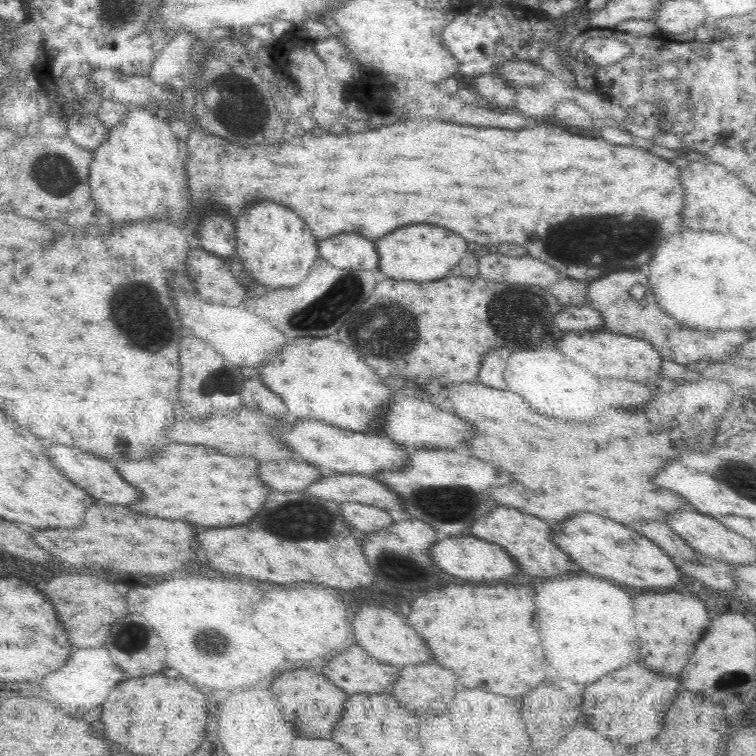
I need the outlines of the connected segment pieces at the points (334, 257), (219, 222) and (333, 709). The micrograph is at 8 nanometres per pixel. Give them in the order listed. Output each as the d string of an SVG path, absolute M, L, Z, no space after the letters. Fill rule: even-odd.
M340 234L317 243L319 257L333 267L341 269L378 268L378 254L374 242L356 236L356 234Z
M208 214L200 220L200 240L208 252L236 260L237 240L234 222L222 214Z
M308 668L284 672L274 680L274 684L270 686L270 692L280 704L283 717L293 722L295 730L300 730L300 734L304 734L304 737L322 739L326 739L326 732L332 732L334 724L342 718L344 702L348 698L340 688L330 684L324 676L312 676ZM298 704L300 704L300 710L296 710L296 714L292 716L292 710L298 708Z

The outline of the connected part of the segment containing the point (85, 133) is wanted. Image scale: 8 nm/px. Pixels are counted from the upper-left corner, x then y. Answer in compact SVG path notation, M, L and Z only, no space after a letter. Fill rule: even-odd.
M72 115L66 118L65 136L76 141L84 149L93 150L106 135L107 127L100 123L98 117L90 115Z

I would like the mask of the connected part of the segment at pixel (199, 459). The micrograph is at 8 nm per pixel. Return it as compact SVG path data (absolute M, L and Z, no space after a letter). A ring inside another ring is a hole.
M167 443L166 448L144 460L110 461L110 464L142 492L142 498L130 504L132 512L180 512L180 514L138 514L174 518L208 528L226 528L246 524L272 491L258 477L260 461L244 456L226 456L223 452L202 445Z

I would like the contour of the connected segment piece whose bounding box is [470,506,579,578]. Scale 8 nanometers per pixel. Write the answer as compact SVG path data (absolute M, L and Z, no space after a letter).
M501 506L476 521L470 534L477 539L487 540L489 543L502 547L518 565L522 578L526 574L546 578L546 576L558 576L564 572L576 572L579 570L577 564L550 540L552 526L548 526L548 524L552 524L552 522L544 522L544 520L518 509Z

